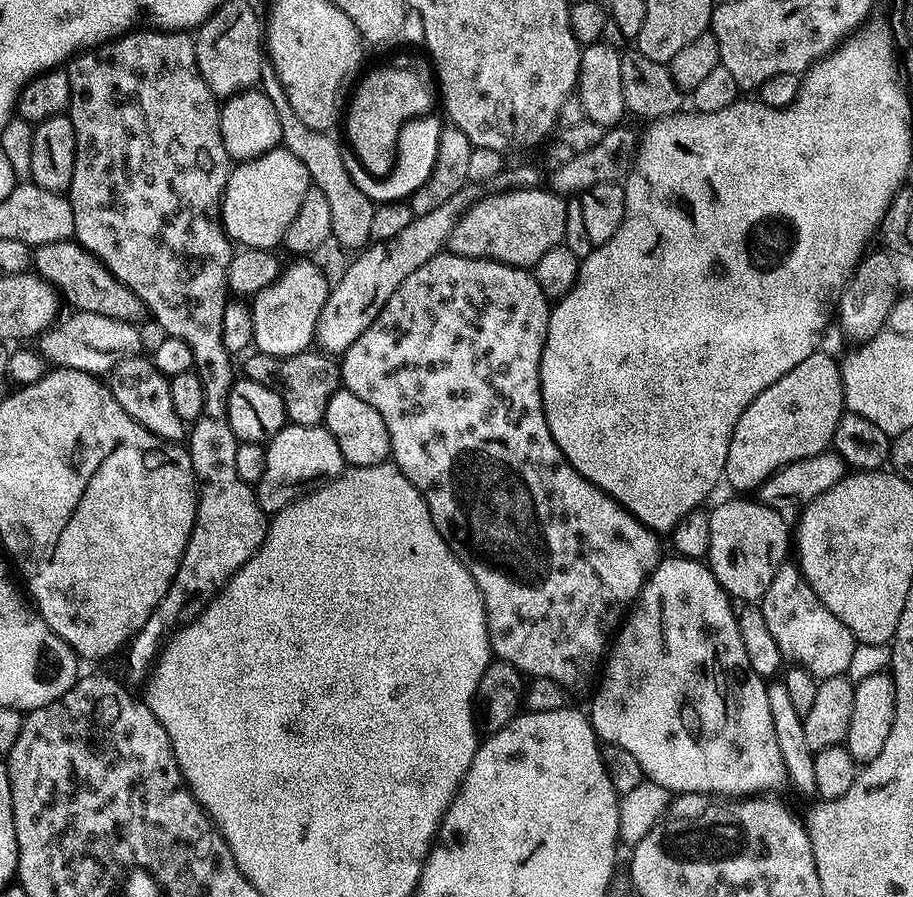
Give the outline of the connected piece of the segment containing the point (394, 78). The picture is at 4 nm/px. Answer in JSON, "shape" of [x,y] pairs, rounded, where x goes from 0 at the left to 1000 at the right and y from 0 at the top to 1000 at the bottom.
{"shape":[[[412,76],[391,96],[381,116],[380,159],[406,196],[419,197],[428,191],[437,147],[447,134],[465,128],[472,116],[472,100],[442,76]]]}

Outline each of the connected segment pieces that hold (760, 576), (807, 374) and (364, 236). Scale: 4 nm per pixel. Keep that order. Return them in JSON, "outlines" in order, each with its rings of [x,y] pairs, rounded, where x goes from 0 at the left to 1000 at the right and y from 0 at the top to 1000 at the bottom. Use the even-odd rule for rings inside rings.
{"outlines":[[[[806,555],[775,571],[778,609],[773,628],[798,666],[811,671],[828,671],[839,662],[848,640],[865,615],[865,584],[851,567],[834,562],[828,555]]],[[[895,390],[887,399],[878,399],[870,412],[839,430],[808,466],[792,530],[811,547],[807,550],[831,545],[852,523],[901,504],[910,496],[913,475],[918,475],[918,466],[927,458],[924,420],[918,401],[903,391]]],[[[290,69],[285,74],[284,95],[286,101],[291,104],[296,114],[300,116],[300,120],[304,123],[304,136],[309,140],[307,154],[310,164],[315,165],[318,172],[325,174],[331,181],[331,185],[335,185],[342,200],[342,208],[353,212],[353,216],[357,216],[361,230],[364,268],[372,271],[377,276],[390,276],[389,279],[402,276],[407,268],[405,251],[410,243],[412,227],[389,206],[379,187],[379,182],[376,179],[373,162],[368,162],[359,153],[358,146],[344,145],[340,140],[335,140],[335,136],[331,136],[331,132],[326,132],[326,127],[322,123],[322,118],[318,118],[318,111],[296,69]]]]}

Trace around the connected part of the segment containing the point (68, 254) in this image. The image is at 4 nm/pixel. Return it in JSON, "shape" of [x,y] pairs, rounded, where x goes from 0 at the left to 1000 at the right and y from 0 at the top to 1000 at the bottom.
{"shape":[[[82,266],[43,273],[37,281],[37,299],[72,332],[74,329],[80,339],[78,342],[82,347],[112,350],[122,357],[130,357],[136,363],[156,360],[158,350],[160,355],[160,342],[156,332],[142,319],[135,317],[123,302],[114,298]]]}

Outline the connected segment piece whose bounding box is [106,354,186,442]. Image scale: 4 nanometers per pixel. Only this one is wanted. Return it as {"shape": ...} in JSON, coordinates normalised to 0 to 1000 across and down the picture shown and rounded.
{"shape":[[[136,395],[124,405],[116,416],[118,434],[123,436],[124,444],[160,479],[173,484],[180,491],[197,493],[204,486],[204,473],[195,466],[191,457],[191,448],[186,444],[186,423],[180,414],[171,407],[170,400],[158,397],[140,397]]]}

